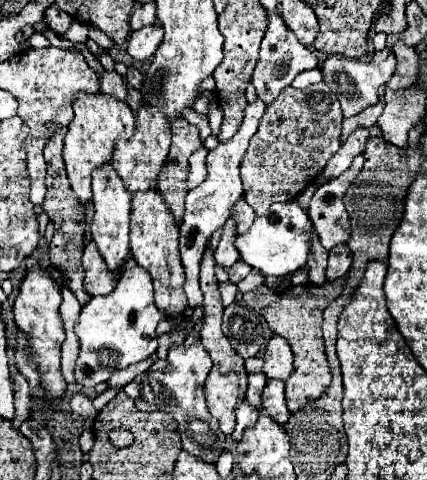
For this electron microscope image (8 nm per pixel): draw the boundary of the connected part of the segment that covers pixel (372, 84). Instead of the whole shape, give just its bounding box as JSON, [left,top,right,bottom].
[320,55,396,117]

